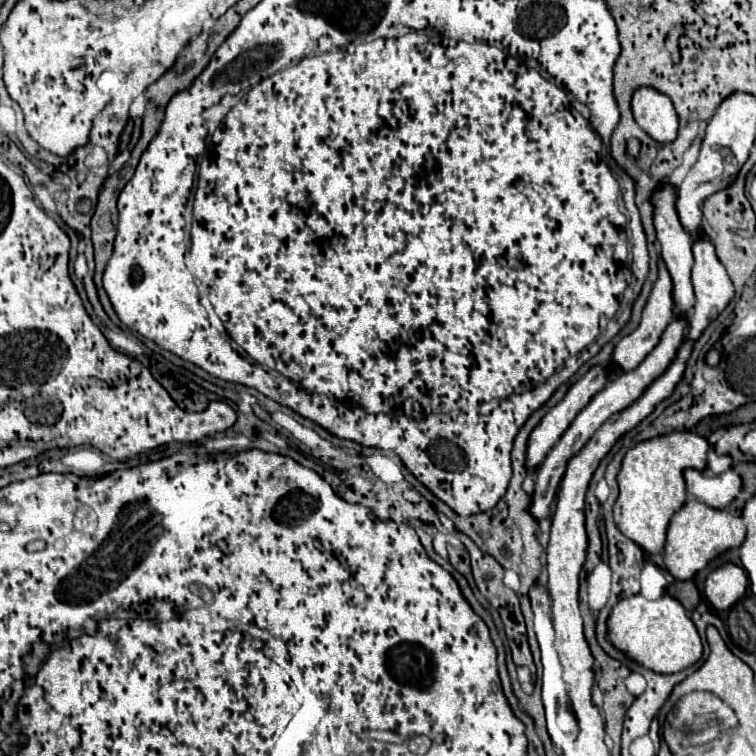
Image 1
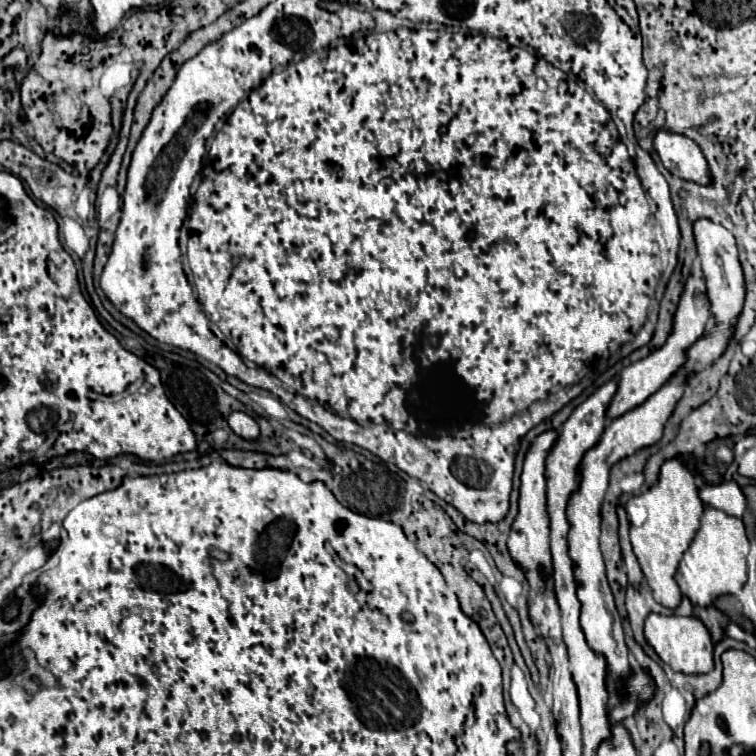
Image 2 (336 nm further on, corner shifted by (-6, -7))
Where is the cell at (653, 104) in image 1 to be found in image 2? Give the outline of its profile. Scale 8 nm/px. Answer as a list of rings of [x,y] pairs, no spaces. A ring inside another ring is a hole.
[[[659,130],[655,136],[655,152],[661,164],[677,178],[707,186],[711,180],[709,164],[701,148],[687,136]]]

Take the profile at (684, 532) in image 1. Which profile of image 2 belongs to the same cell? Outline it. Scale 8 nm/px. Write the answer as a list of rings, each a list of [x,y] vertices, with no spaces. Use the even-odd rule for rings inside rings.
[[[705,508],[705,514],[701,516],[701,528],[691,548],[683,556],[687,572],[695,574],[693,578],[689,576],[689,582],[679,582],[681,592],[691,600],[691,604],[697,606],[711,606],[713,600],[723,594],[739,594],[747,582],[747,554],[749,540],[743,522],[715,508]]]

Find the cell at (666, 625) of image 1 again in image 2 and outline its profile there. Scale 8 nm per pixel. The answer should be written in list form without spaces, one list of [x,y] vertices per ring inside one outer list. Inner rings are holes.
[[[649,614],[645,620],[645,638],[655,648],[657,656],[669,664],[675,672],[683,674],[707,674],[713,668],[713,640],[709,630],[697,618],[685,616],[661,616]]]

